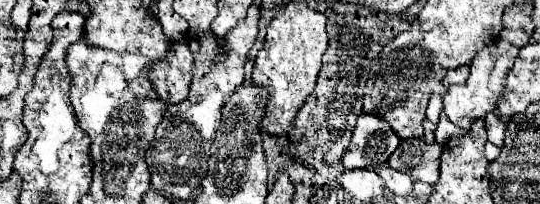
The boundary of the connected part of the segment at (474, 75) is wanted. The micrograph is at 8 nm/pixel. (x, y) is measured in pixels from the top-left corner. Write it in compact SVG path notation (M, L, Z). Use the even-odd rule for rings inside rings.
M495 41L495 43L487 45L487 49L479 51L479 57L475 57L475 61L471 61L471 75L469 75L467 83L451 85L447 89L447 93L443 95L443 111L447 113L447 117L453 125L469 129L475 119L483 119L483 115L487 115L489 111L495 111L497 99L505 91L505 77L507 77L511 65L515 63L517 53L519 53L519 49L515 49L513 45L507 45L505 41Z

